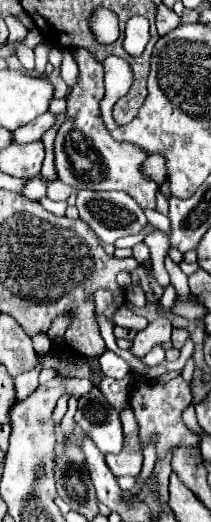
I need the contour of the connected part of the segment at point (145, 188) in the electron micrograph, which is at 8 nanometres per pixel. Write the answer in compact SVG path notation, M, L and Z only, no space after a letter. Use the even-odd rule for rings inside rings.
M82 47L73 50L79 69L76 84L67 96L66 119L56 135L56 173L58 179L74 189L94 191L124 191L138 201L142 209L156 209L156 195L160 185L142 171L148 153L126 141L116 141L100 117L100 101L105 93L102 63Z

